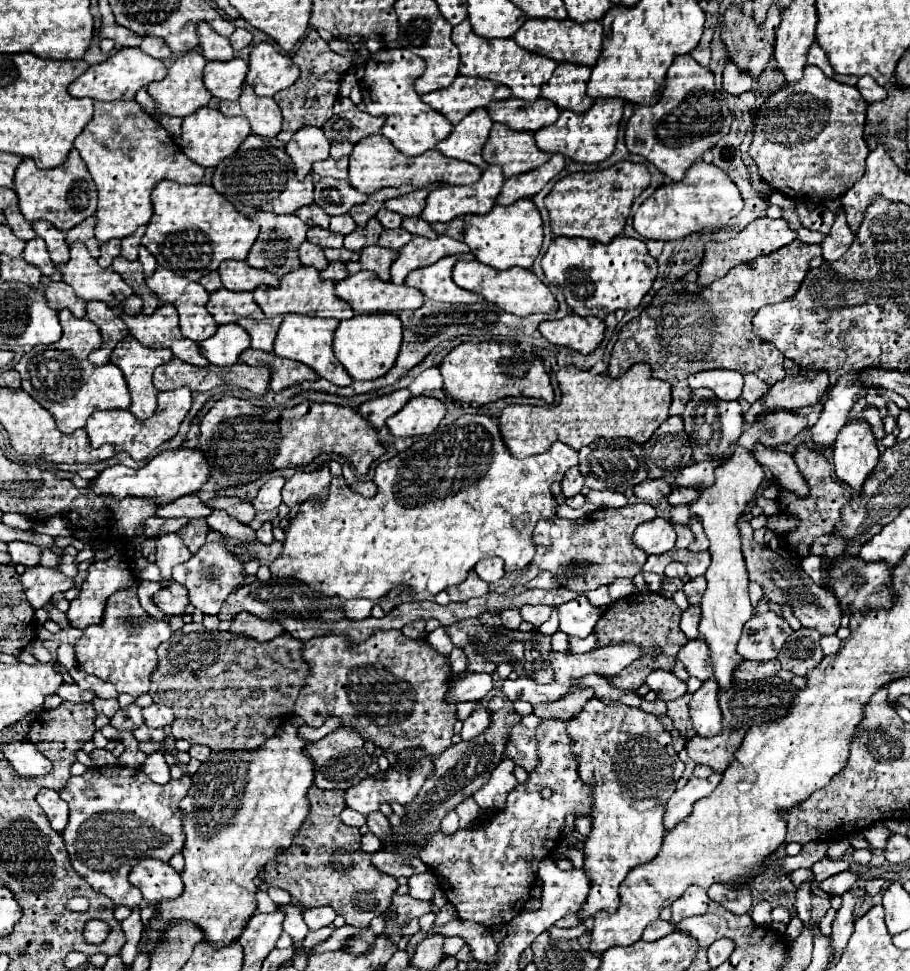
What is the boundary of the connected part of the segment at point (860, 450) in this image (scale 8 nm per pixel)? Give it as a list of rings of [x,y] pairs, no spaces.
[[[865,419],[845,423],[833,445],[833,465],[841,481],[861,491],[863,481],[879,459],[877,441]]]

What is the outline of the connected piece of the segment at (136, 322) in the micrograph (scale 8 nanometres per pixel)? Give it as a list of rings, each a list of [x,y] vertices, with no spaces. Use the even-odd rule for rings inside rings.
[[[159,305],[153,315],[123,315],[129,333],[147,347],[167,347],[175,357],[197,367],[205,367],[207,359],[199,353],[199,345],[179,331],[179,317],[173,305]]]

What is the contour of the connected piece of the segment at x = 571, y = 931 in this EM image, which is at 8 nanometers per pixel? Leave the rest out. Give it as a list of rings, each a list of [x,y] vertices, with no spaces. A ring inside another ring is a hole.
[[[583,923],[572,928],[558,928],[552,926],[548,932],[552,939],[576,939],[586,932],[586,927]]]

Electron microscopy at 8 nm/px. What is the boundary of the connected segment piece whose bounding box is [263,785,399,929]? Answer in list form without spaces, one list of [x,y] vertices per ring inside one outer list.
[[[313,785],[309,803],[309,815],[295,833],[291,847],[279,851],[275,863],[267,863],[267,869],[263,871],[265,883],[283,887],[291,893],[293,901],[305,909],[329,905],[337,915],[345,917],[347,925],[365,929],[373,917],[379,917],[389,909],[391,895],[397,891],[399,883],[371,863],[373,855],[361,849],[359,829],[345,825],[339,819],[339,813],[345,807],[345,791],[325,791]]]

